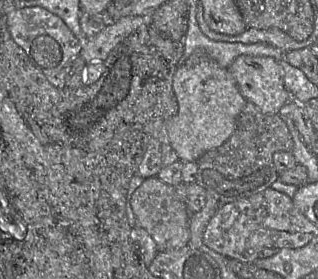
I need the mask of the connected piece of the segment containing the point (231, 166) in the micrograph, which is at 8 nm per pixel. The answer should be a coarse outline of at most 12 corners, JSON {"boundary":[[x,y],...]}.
{"boundary":[[251,102],[234,133],[197,161],[206,204],[190,216],[200,249],[224,205],[278,180],[273,155],[292,152],[284,118]]}

